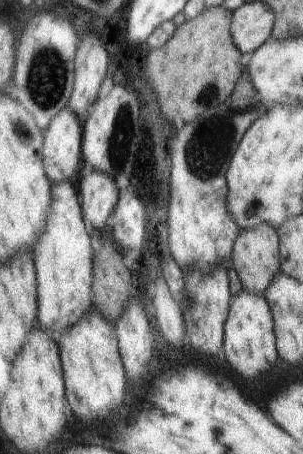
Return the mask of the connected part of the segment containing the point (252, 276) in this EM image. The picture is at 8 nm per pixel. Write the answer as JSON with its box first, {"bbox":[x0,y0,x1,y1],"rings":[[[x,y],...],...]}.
{"bbox":[233,223,283,297],"rings":[[[262,223],[254,229],[243,229],[233,260],[245,290],[267,297],[270,287],[283,272],[282,239],[278,229],[270,223]]]}

